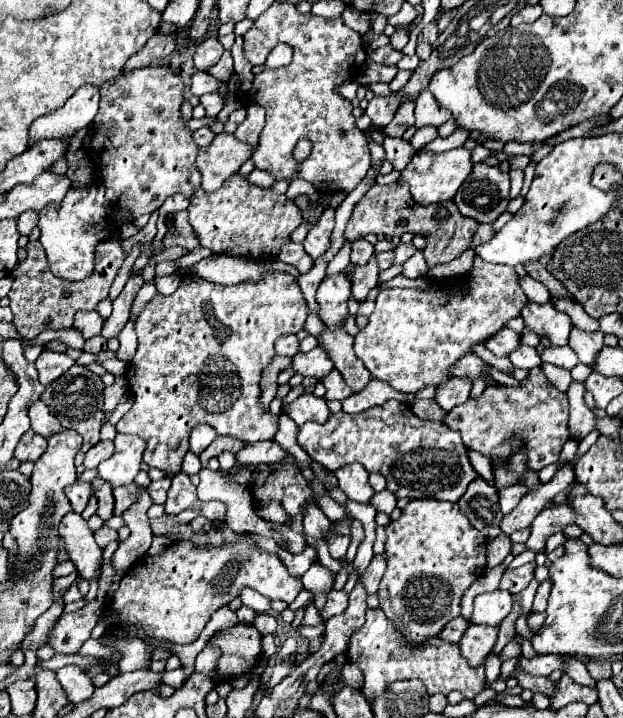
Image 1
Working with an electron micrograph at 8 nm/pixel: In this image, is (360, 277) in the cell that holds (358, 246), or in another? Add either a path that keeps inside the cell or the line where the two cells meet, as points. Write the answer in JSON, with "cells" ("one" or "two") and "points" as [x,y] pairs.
{"cells":"two","points":[[352,263],[356,264],[357,266],[364,266],[369,261],[369,258],[373,256],[374,253]]}

